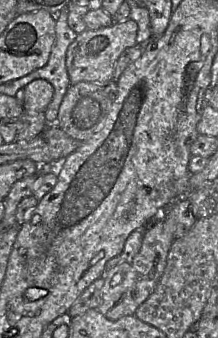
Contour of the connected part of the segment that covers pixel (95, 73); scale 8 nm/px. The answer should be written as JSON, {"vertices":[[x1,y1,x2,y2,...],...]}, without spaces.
{"vertices":[[128,19,125,22,116,23,110,27,99,30,86,29,77,34,75,40,69,45,66,53,66,68,71,84,79,82,106,83,113,80,115,64,121,54,137,44,138,25]]}

